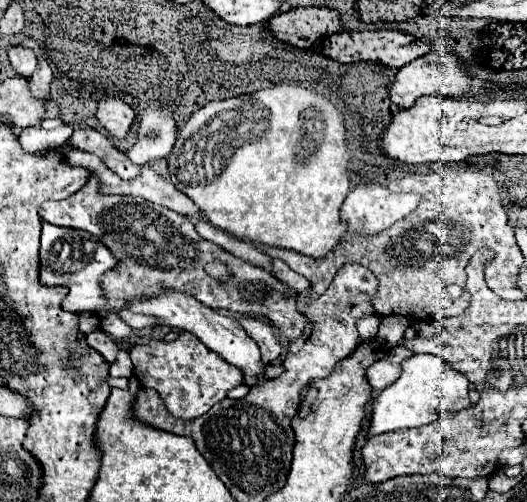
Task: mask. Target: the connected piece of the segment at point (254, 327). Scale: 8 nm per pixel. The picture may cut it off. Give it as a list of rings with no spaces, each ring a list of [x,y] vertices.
[[[242,317],[240,319],[244,329],[252,335],[252,339],[258,343],[260,351],[264,353],[264,365],[270,365],[276,361],[282,353],[282,347],[276,341],[276,329],[268,321],[258,321],[252,317]]]

